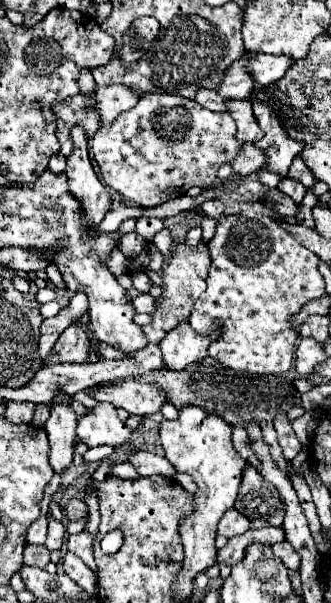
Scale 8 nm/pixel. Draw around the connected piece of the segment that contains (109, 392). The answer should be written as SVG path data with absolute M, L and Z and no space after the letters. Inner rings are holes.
M114 380L114 384L98 384L92 388L92 398L98 402L110 402L116 408L124 408L128 414L156 414L166 402L158 386L138 384L138 380Z

